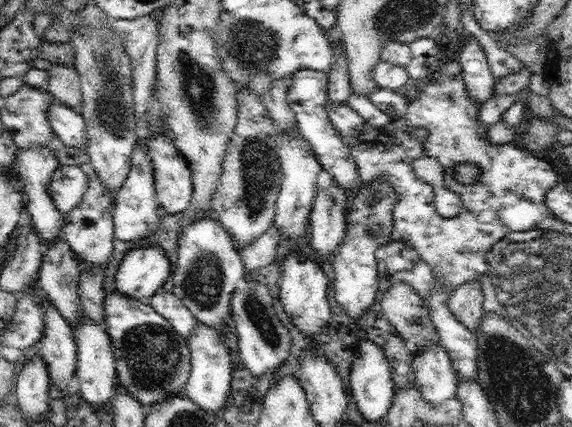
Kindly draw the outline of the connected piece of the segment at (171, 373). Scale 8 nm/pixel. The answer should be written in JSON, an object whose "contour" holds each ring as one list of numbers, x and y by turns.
{"contour":[[114,291,105,296,103,307,119,385,139,400,145,409,166,400,166,397,184,393,191,369,187,339,145,300,139,301]]}

